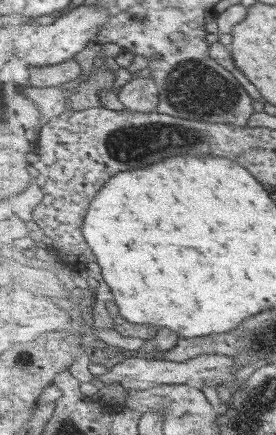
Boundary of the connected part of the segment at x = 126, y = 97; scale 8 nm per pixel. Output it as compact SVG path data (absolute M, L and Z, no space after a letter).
M153 75L146 78L138 76L120 89L120 102L125 104L127 110L136 113L156 112L160 104L160 88Z

